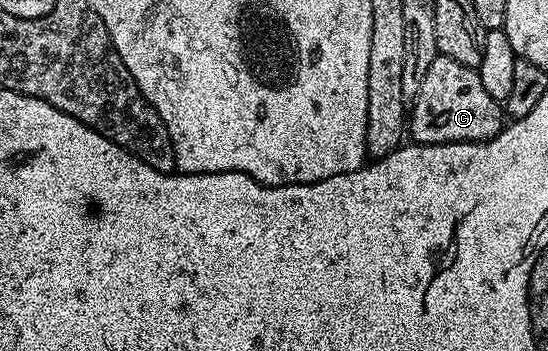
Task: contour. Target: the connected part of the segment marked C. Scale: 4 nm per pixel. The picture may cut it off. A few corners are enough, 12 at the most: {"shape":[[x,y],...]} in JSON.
{"shape":[[438,55],[409,107],[416,143],[486,143],[505,126],[478,70]]}

